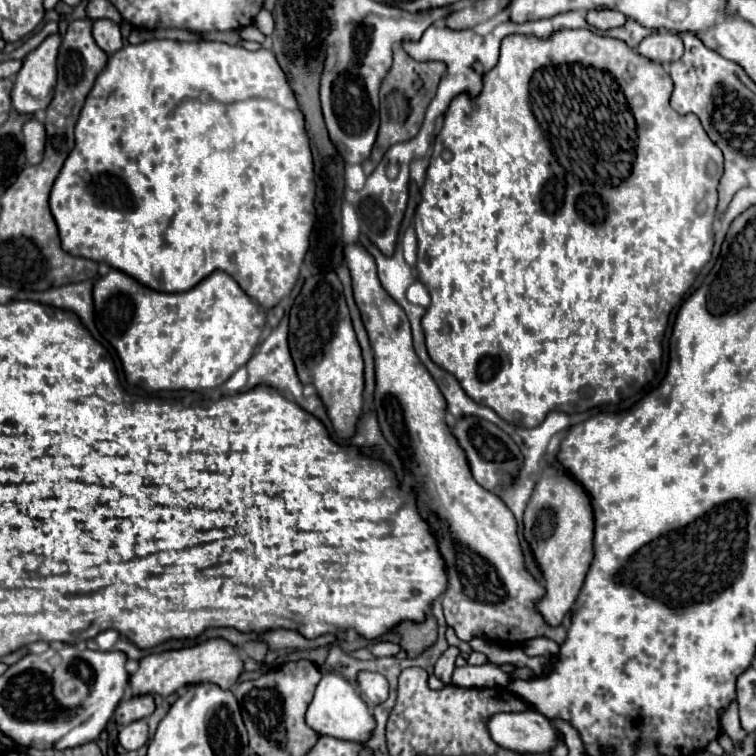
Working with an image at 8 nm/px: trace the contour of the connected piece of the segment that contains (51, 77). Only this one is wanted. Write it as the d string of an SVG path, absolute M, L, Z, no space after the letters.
M50 34L36 50L24 58L12 88L12 106L18 112L34 114L50 104L58 78L58 48L60 34Z

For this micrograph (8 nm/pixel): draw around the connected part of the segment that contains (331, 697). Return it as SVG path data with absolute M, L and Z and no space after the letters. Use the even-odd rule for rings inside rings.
M320 666L320 674L322 678L318 682L314 700L306 712L306 724L314 728L320 736L332 736L338 740L366 744L366 740L372 736L376 726L368 704L362 700L362 696L354 690L354 686L344 676L328 670L326 666Z

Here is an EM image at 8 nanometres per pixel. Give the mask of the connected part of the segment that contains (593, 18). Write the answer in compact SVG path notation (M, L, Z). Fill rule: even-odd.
M590 10L586 14L586 20L590 26L596 26L600 30L608 30L608 28L618 28L618 26L624 26L626 22L626 16L618 10Z

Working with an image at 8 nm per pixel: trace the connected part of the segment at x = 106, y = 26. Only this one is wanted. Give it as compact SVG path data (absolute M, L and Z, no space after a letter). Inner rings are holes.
M98 20L94 22L94 40L98 42L98 46L110 56L114 52L118 52L122 48L122 36L120 36L120 28L110 22L110 20Z

